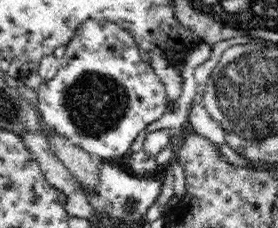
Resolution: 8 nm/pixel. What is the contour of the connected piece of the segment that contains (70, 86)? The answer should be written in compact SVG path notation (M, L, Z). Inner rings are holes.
M89 20L86 26L76 32L76 36L68 44L68 54L63 56L60 62L56 76L42 82L35 90L38 102L34 107L38 111L43 128L70 139L96 160L128 157L140 132L148 124L160 120L167 110L168 98L164 84L150 64L142 61L139 45L132 36L116 24Z

